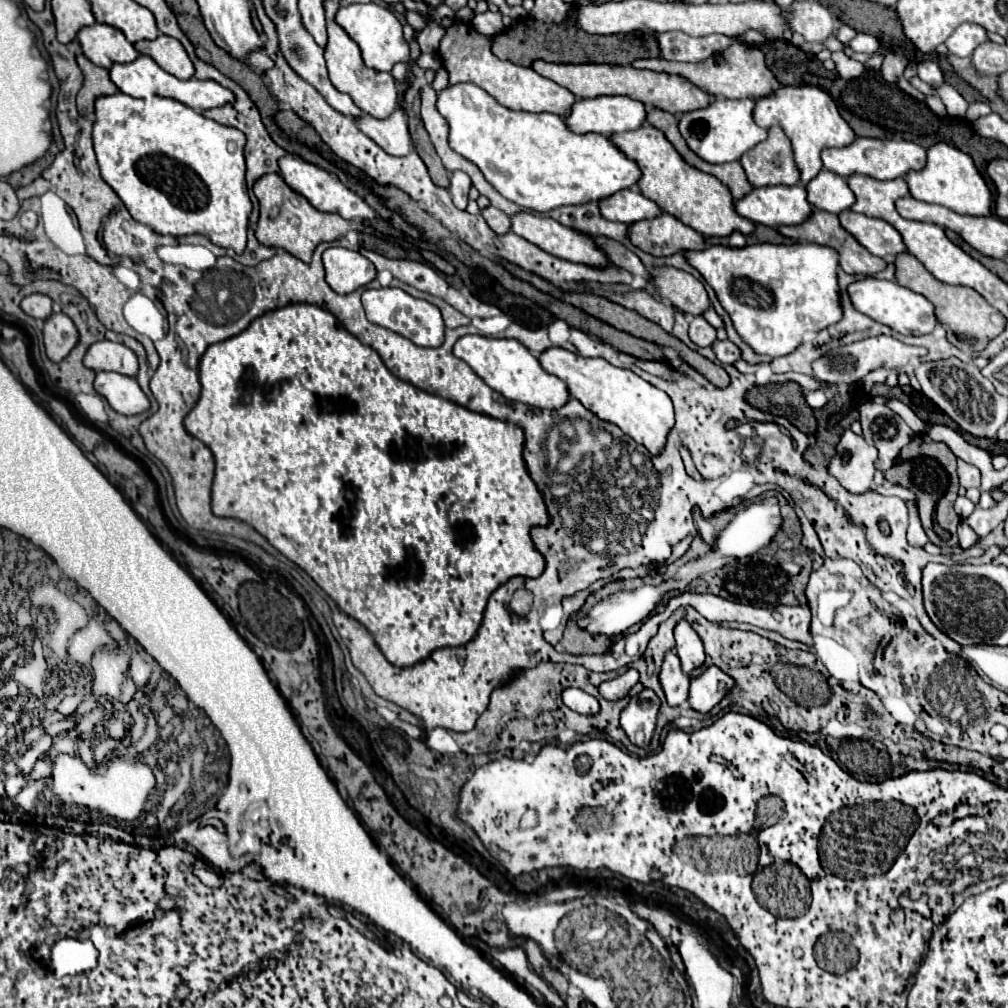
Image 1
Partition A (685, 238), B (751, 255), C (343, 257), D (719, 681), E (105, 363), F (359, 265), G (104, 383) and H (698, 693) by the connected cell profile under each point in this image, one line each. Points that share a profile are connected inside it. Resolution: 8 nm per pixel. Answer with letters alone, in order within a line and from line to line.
A
B
C F
D H
E
G

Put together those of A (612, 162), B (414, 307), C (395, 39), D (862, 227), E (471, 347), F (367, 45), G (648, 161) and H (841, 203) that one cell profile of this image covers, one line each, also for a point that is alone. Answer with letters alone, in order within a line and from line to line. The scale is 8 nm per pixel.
A
B
C F
D
E
G
H

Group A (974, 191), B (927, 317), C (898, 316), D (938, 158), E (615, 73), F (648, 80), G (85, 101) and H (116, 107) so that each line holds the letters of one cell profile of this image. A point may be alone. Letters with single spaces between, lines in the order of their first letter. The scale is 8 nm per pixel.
A D
B C
E F
G
H

